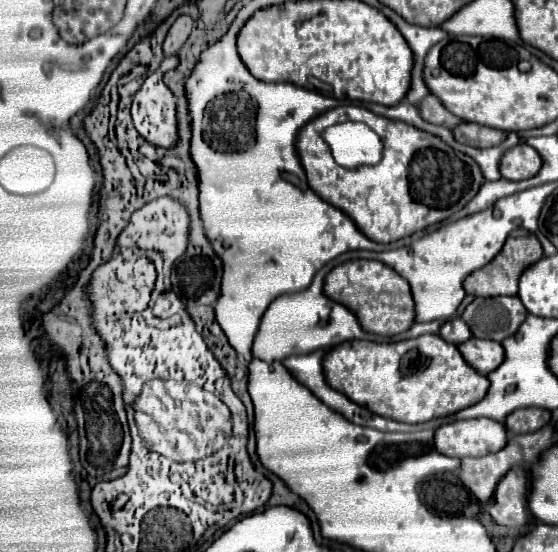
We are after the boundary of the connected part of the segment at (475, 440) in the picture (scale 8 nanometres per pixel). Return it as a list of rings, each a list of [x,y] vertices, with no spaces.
[[[490,418],[456,420],[436,430],[434,448],[452,458],[478,458],[500,452],[508,444],[506,426]]]

